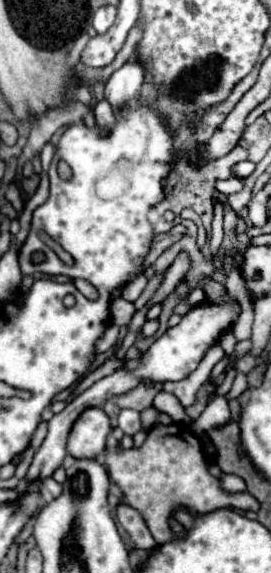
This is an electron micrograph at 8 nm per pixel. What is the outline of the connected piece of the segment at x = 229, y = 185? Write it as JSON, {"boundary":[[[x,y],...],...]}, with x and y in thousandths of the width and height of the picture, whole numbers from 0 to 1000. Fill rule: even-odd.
{"boundary":[[[834,312],[834,316],[804,316],[804,333],[827,337],[827,340],[849,340],[849,337],[878,337],[893,333],[893,316],[886,312]]]}

